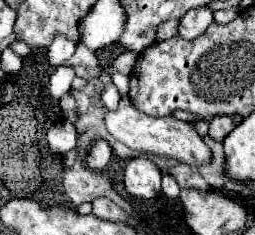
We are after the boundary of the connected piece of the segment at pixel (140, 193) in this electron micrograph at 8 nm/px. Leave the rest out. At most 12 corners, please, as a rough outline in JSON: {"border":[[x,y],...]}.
{"border":[[148,156],[124,169],[130,196],[154,200],[162,194],[160,168]]}

